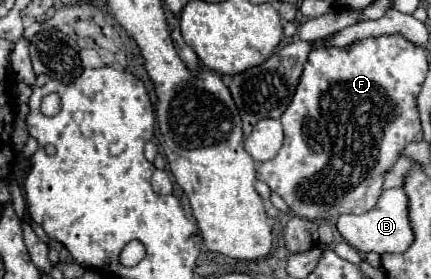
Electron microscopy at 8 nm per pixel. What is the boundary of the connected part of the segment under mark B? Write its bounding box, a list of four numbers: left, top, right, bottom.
[336,189,414,255]

